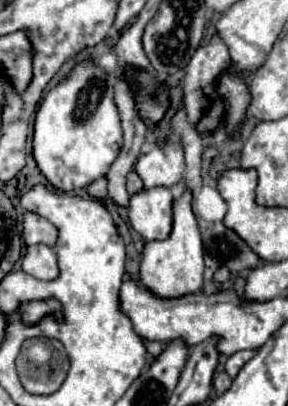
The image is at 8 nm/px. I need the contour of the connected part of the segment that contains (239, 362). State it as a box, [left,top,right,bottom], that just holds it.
[224,351,254,379]

